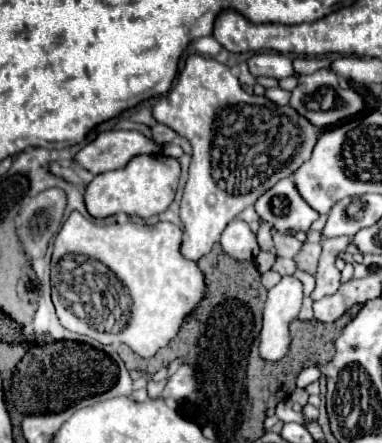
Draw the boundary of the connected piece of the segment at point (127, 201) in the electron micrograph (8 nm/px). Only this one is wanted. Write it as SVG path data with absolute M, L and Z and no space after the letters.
M163 154L135 156L123 170L97 174L89 182L89 186L85 188L87 210L93 218L107 218L119 212L125 212L129 216L141 216L141 218L161 214L171 206L175 198L179 174L181 168L175 158L167 158Z

